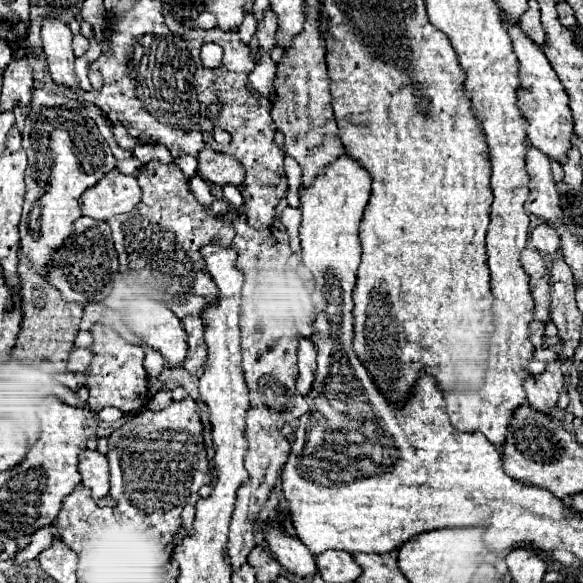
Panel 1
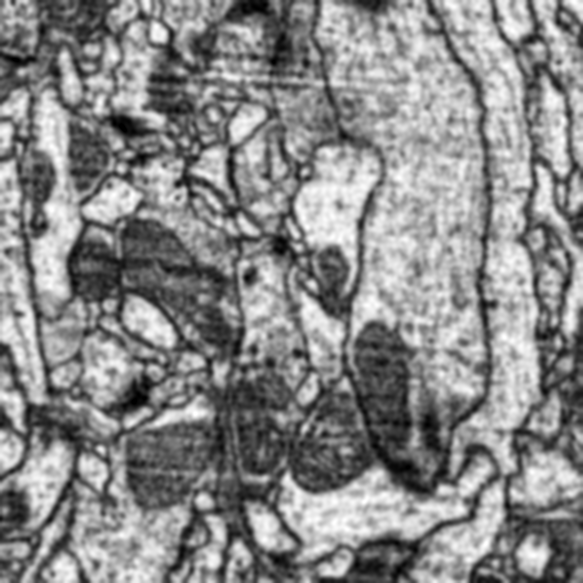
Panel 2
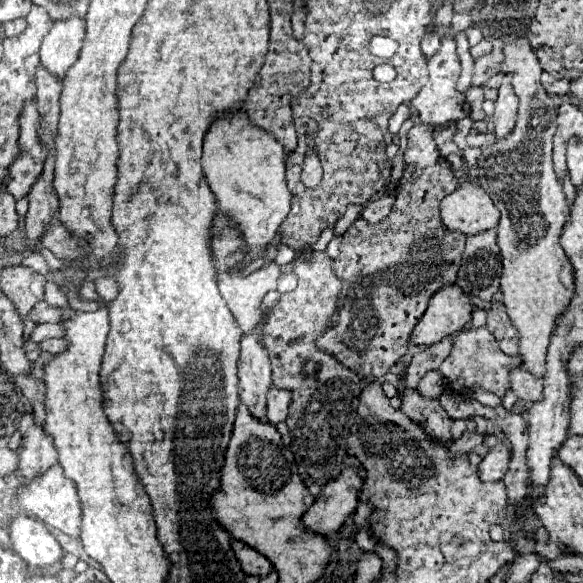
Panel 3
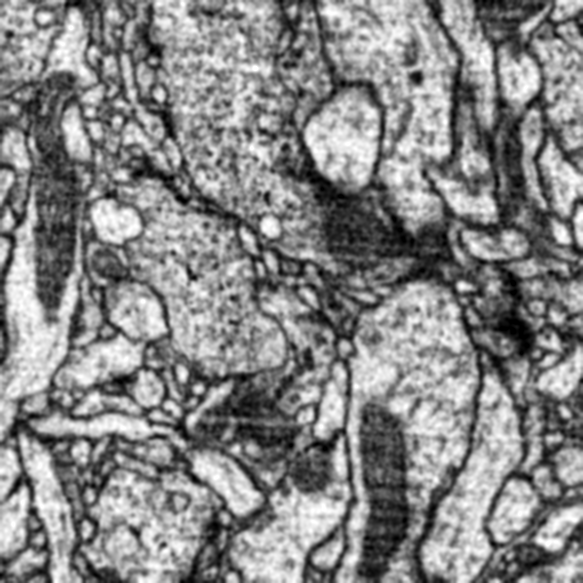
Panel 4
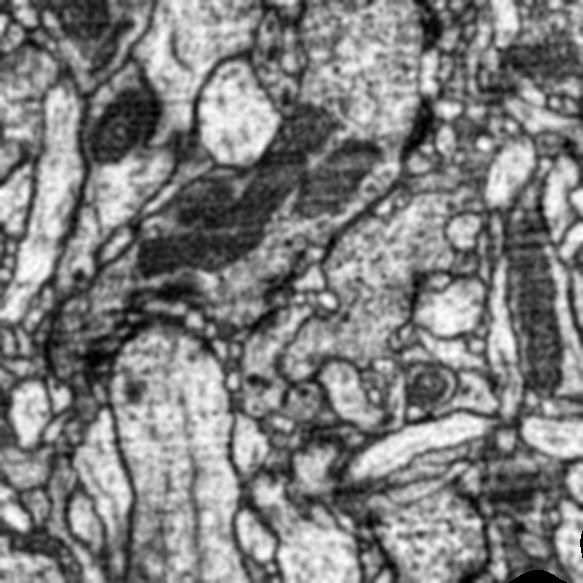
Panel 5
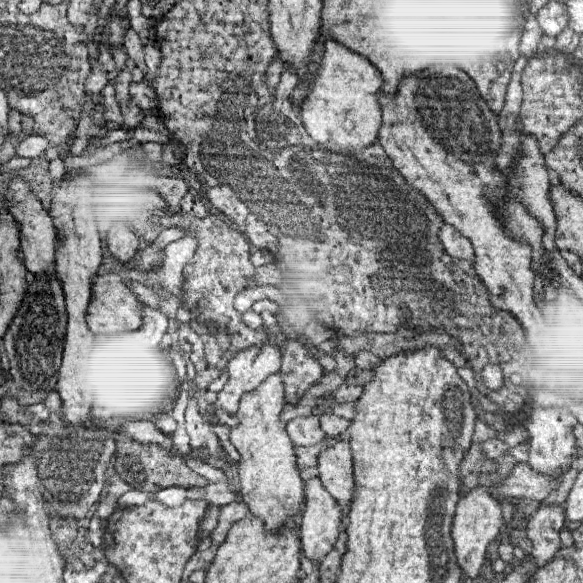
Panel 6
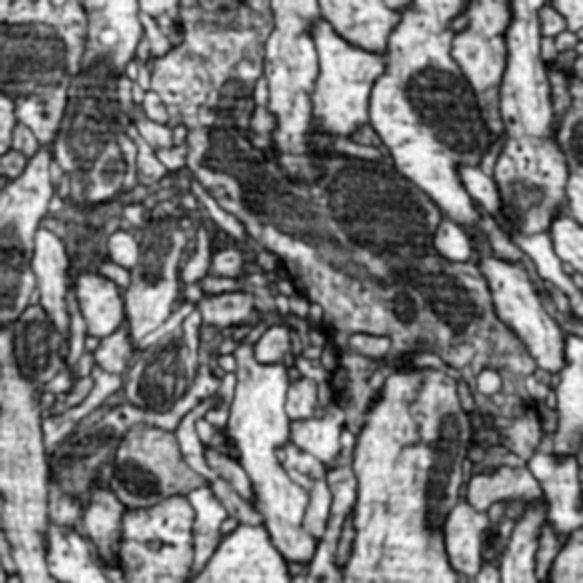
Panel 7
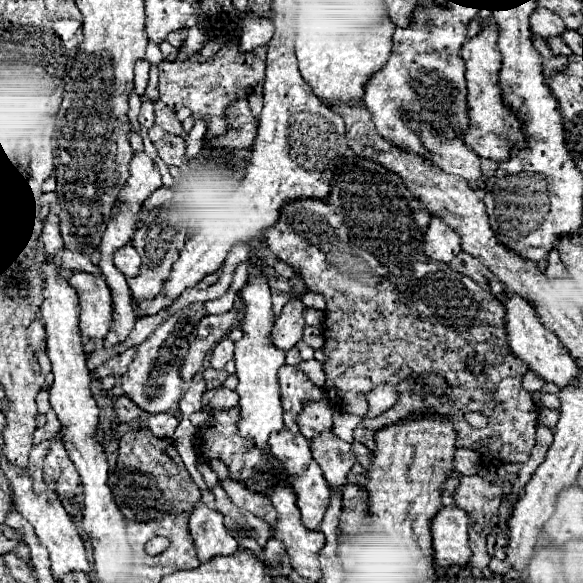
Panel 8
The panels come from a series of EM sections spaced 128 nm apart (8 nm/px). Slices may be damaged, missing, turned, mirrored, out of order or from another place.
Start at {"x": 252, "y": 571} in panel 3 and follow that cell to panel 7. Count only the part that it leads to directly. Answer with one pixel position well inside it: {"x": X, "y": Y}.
{"x": 306, "y": 470}

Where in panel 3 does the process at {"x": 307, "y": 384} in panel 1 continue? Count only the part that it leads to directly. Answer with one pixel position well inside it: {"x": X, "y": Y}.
{"x": 278, "y": 400}

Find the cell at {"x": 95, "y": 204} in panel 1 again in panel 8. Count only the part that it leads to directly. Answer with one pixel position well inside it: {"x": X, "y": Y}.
{"x": 126, "y": 259}

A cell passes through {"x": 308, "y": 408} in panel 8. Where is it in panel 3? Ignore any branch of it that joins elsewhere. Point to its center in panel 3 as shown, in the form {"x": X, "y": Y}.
{"x": 389, "y": 270}

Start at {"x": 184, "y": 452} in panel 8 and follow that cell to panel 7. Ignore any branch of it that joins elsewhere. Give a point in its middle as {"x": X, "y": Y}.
{"x": 208, "y": 515}

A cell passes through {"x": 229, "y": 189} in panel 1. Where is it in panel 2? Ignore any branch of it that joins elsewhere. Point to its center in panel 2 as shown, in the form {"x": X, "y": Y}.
{"x": 247, "y": 228}

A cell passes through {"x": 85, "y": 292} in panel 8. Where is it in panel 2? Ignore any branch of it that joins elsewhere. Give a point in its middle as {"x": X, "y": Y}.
{"x": 142, "y": 319}

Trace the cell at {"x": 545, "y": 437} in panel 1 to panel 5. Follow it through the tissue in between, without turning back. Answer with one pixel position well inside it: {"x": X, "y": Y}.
{"x": 84, "y": 525}

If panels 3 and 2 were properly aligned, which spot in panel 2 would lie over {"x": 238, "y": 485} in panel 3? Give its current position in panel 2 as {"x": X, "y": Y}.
{"x": 344, "y": 485}

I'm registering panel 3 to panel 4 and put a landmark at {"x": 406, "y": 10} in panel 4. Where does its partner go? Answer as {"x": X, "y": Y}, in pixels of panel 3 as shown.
{"x": 176, "y": 10}

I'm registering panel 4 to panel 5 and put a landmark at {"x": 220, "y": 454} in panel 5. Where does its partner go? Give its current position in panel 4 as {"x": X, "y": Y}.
{"x": 362, "y": 454}

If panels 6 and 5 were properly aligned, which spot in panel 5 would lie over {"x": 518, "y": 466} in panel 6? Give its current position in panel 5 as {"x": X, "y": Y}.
{"x": 64, "y": 466}

